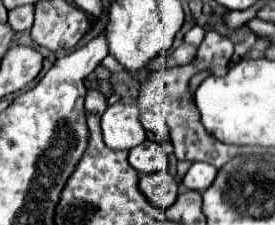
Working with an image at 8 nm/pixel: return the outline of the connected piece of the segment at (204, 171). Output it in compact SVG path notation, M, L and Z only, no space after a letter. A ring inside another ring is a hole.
M194 163L194 165L188 169L188 173L184 175L182 185L184 185L186 189L206 191L206 189L212 185L212 181L216 179L216 173L218 173L218 169L210 167L210 163Z

